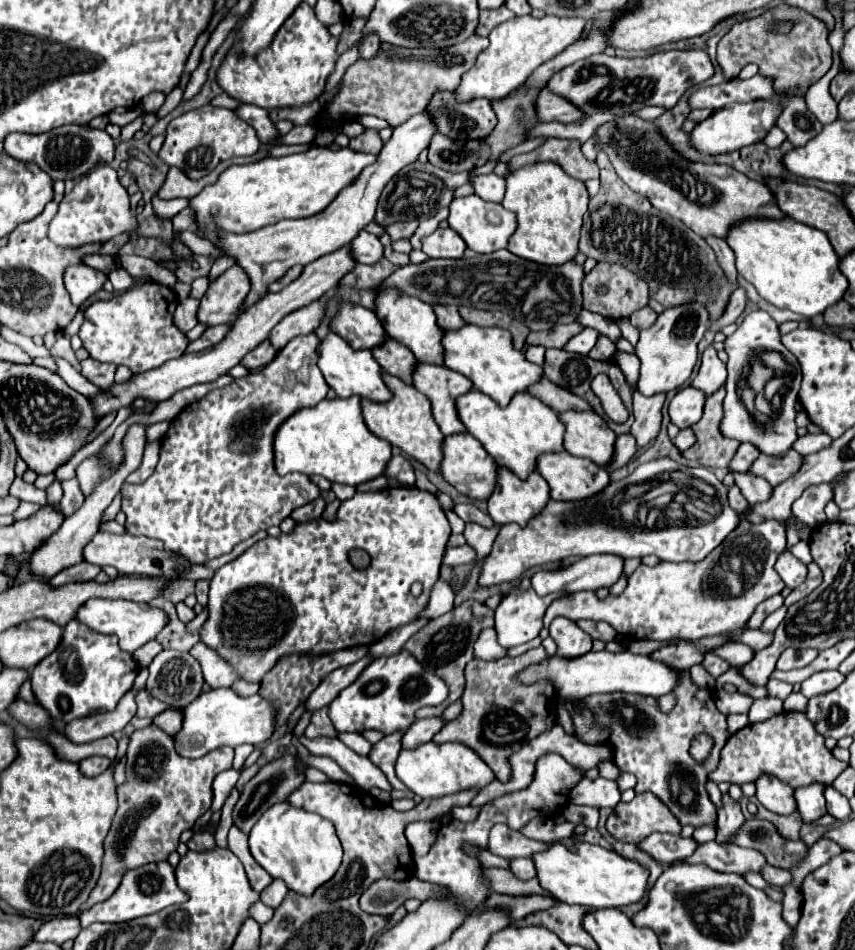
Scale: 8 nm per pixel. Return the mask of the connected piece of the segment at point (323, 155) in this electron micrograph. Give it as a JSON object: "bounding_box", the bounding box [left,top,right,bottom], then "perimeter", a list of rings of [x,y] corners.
{"bounding_box":[190,146,376,234],"perimeter":[[[346,146],[338,150],[310,148],[300,154],[230,166],[218,176],[216,184],[206,186],[198,196],[190,198],[190,208],[196,210],[196,224],[200,224],[200,228],[208,224],[208,218],[212,216],[210,212],[218,208],[212,222],[216,222],[220,230],[244,234],[276,224],[284,218],[308,218],[322,212],[342,188],[350,186],[356,176],[360,176],[360,172],[374,162],[376,154],[354,152]]]}

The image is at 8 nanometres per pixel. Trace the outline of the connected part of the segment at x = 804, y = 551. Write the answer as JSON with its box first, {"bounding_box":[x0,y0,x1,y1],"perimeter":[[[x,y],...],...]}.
{"bounding_box":[792,542,812,564],"perimeter":[[[798,542],[798,544],[792,548],[792,554],[794,554],[800,562],[804,562],[804,564],[810,564],[810,562],[812,562],[810,548],[808,548],[808,544],[806,544],[806,542]]]}

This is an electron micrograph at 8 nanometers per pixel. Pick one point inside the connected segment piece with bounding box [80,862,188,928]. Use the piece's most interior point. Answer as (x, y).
(147, 890)

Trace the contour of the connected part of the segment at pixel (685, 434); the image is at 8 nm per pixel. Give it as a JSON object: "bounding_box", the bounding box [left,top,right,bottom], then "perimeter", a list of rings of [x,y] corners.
{"bounding_box":[672,428,694,452],"perimeter":[[[688,428],[688,430],[680,430],[678,432],[678,436],[672,440],[672,444],[680,450],[680,452],[684,452],[684,450],[688,450],[692,444],[694,444],[694,432]]]}

